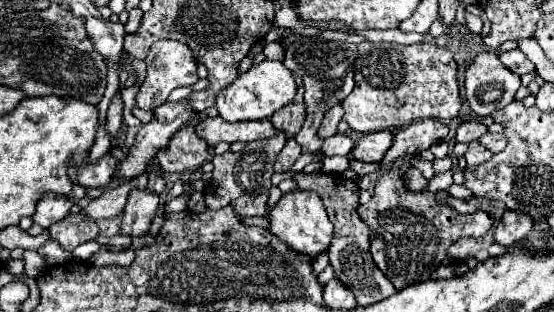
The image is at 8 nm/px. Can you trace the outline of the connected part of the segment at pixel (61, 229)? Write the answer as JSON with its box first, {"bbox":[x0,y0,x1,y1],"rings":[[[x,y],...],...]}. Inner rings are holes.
{"bbox":[49,212,99,252],"rings":[[[73,212],[65,218],[65,222],[53,224],[49,228],[49,238],[59,240],[67,252],[75,250],[83,242],[93,240],[95,236],[99,236],[97,224],[85,220],[81,214],[73,214]]]}

